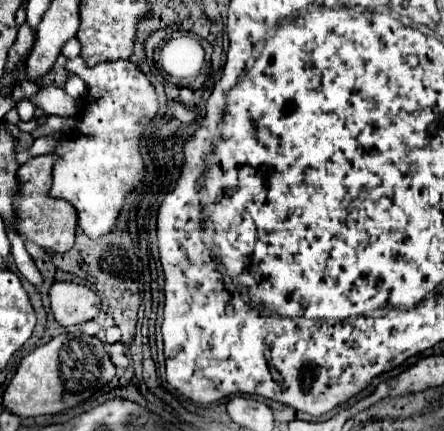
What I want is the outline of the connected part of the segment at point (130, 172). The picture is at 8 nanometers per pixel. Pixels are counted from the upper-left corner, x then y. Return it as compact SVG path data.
M74 57L66 63L66 69L74 75L78 75L84 83L86 83L86 97L82 99L84 103L80 103L80 115L82 121L80 125L64 137L62 145L56 147L54 155L58 157L54 161L54 183L50 189L50 197L56 199L66 199L70 201L70 205L74 205L76 213L78 213L78 225L80 229L90 237L90 239L98 239L102 235L106 235L114 225L116 225L116 217L122 209L124 197L144 179L146 169L144 169L144 161L140 157L138 151L138 137L142 135L144 127L154 119L156 111L158 111L158 97L154 91L154 85L148 81L148 77L130 61L114 61L114 63L98 63L88 67L80 57Z

